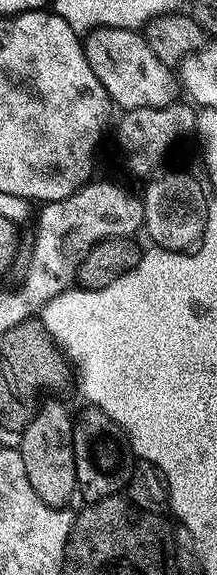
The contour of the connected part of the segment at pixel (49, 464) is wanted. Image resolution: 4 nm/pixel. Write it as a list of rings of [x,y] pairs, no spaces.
[[[47,399],[38,404],[26,427],[18,436],[17,450],[21,453],[21,461],[25,461],[25,477],[29,477],[29,485],[33,485],[33,493],[45,501],[50,507],[66,508],[71,498],[76,498],[75,458],[73,457],[73,415],[59,399]]]

